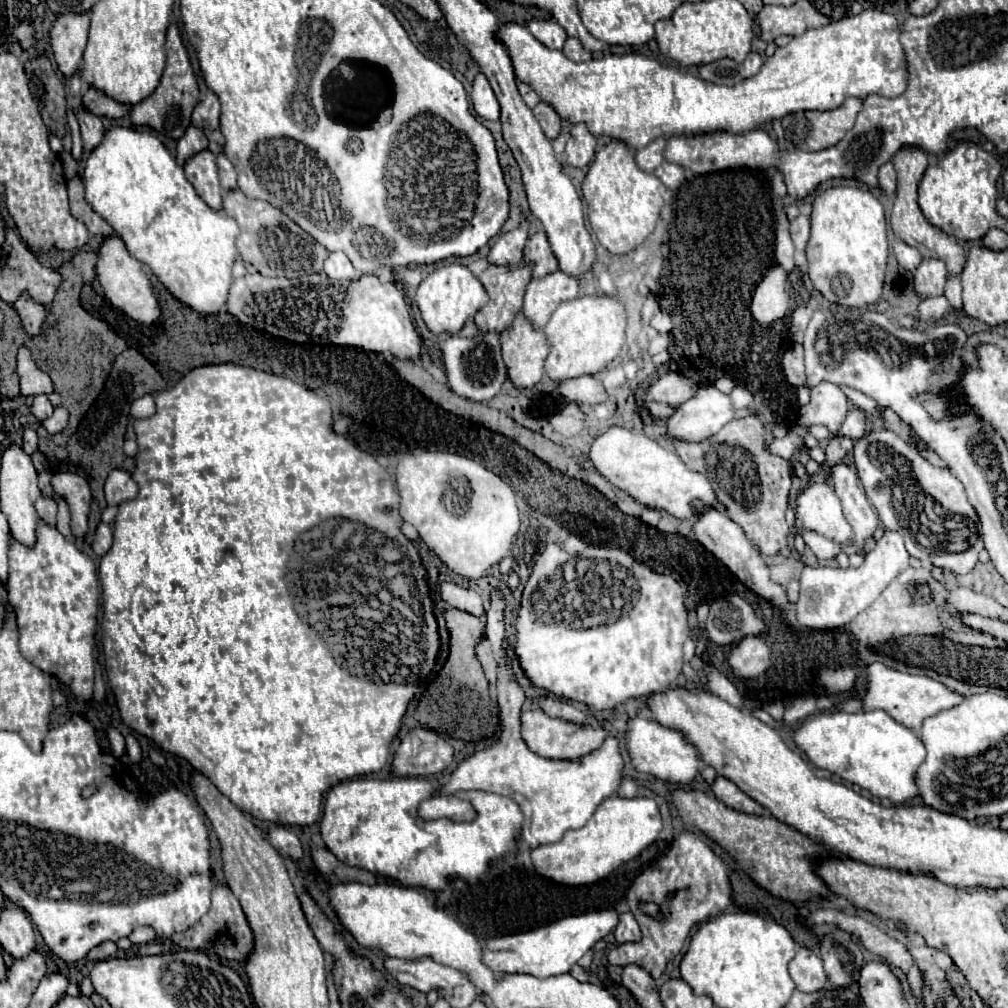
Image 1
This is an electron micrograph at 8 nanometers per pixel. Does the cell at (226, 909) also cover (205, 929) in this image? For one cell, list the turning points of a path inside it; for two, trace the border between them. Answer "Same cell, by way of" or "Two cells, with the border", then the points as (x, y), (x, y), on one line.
Same cell, by way of (220, 924)

